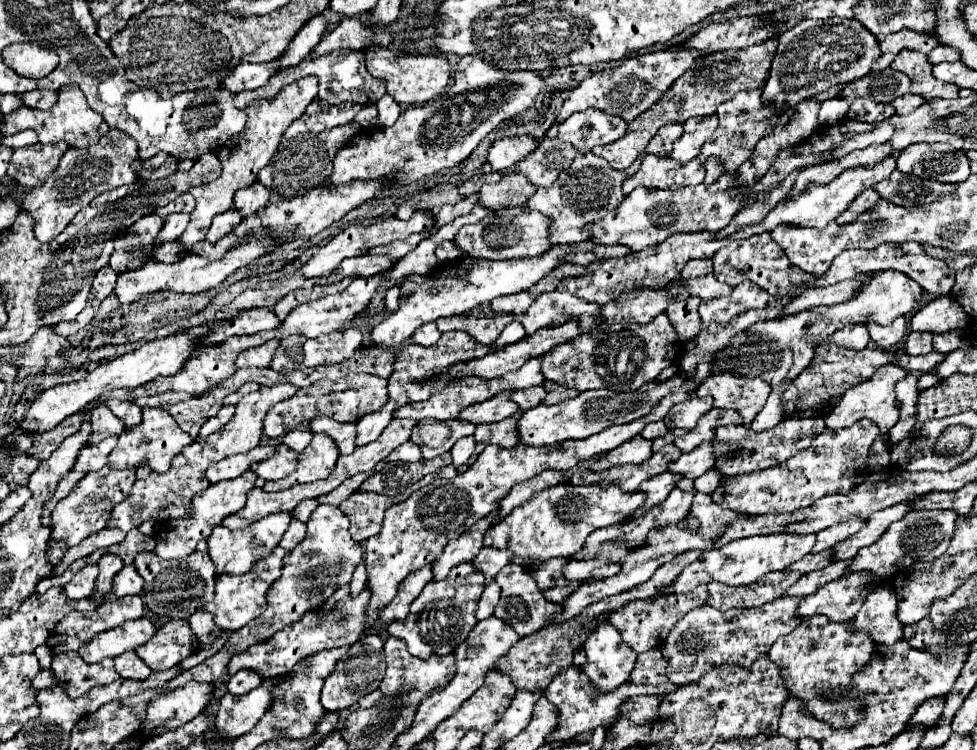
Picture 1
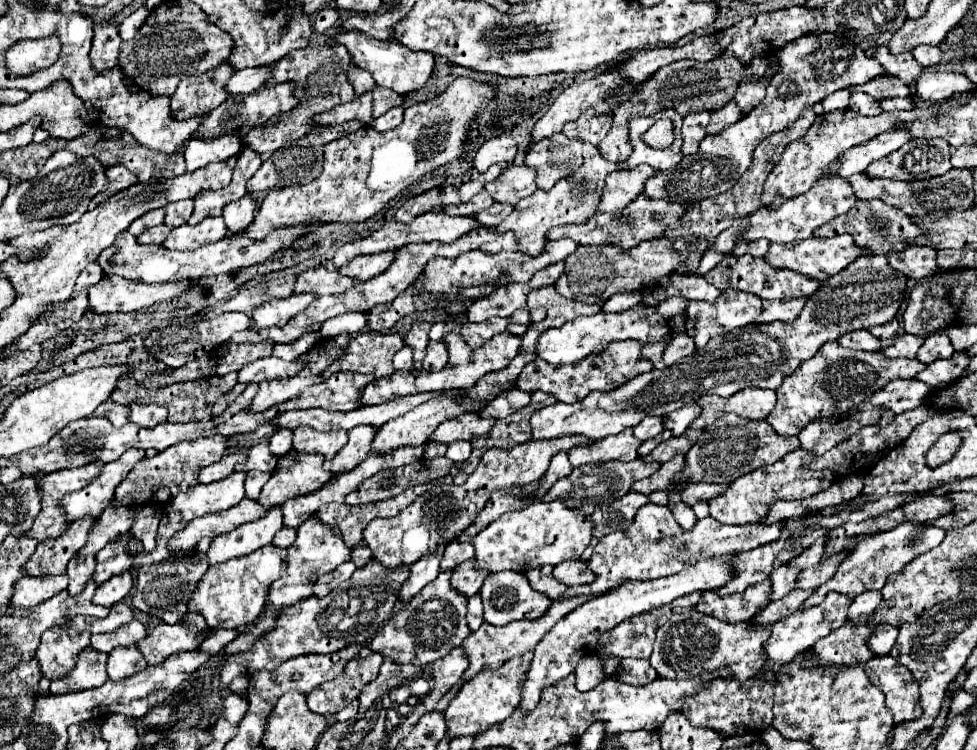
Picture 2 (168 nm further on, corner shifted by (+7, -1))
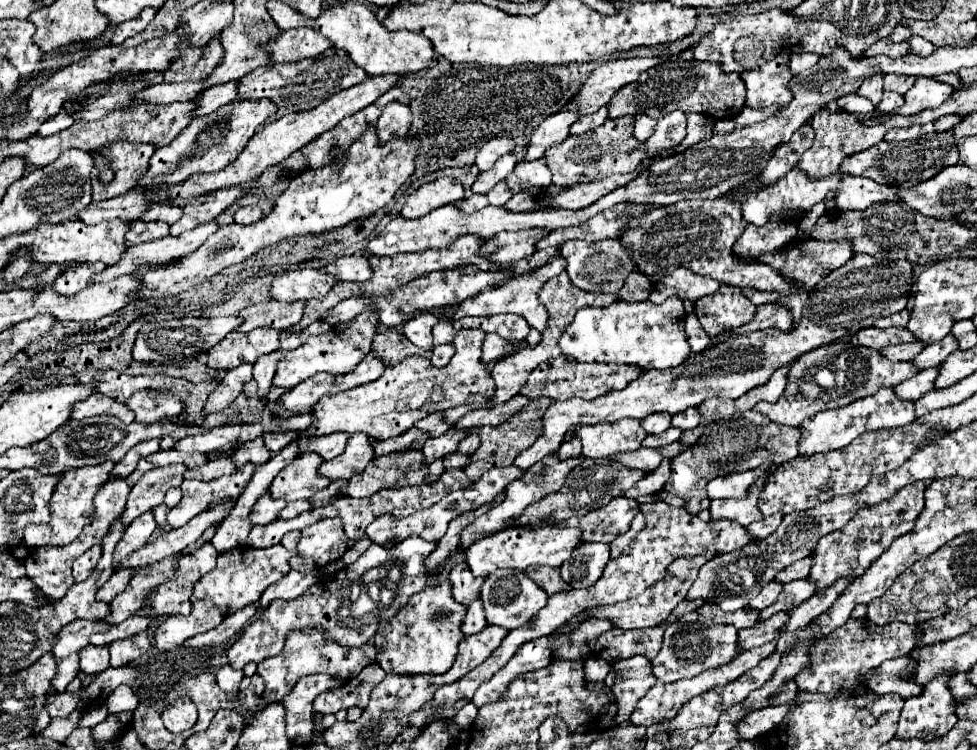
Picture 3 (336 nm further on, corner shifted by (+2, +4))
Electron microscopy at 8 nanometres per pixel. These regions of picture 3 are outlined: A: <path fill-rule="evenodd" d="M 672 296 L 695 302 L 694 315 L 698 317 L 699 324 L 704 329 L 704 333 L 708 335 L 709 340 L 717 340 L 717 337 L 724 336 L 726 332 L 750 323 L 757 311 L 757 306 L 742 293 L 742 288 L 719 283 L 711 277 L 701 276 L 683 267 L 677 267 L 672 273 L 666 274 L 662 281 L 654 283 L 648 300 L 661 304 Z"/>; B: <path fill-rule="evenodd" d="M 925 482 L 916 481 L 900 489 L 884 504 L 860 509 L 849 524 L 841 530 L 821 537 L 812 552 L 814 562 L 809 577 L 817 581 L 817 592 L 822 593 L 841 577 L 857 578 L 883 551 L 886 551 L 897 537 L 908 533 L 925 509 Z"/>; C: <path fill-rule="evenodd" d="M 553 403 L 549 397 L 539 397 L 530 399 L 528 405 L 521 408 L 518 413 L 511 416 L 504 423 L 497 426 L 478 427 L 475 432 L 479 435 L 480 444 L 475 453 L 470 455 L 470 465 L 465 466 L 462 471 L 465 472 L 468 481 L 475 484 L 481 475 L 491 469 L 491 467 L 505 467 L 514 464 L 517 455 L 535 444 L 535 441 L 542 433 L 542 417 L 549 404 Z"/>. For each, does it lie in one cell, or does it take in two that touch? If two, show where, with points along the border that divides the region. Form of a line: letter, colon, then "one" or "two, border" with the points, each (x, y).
A: two, border (722, 284), (715, 292), (700, 296), (694, 301)
B: one
C: one

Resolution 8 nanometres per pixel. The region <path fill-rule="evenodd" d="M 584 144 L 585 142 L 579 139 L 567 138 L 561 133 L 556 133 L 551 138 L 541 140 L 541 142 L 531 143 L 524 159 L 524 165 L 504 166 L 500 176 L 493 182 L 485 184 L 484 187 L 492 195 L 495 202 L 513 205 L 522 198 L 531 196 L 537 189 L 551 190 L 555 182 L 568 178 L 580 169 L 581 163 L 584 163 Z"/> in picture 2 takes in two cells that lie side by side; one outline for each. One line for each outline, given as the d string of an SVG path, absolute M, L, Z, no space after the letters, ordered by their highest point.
M561 133L531 143L524 165L536 170L537 189L551 190L555 182L576 173L581 163L584 163L584 144L579 139L567 138Z
M507 165L496 180L485 184L485 189L499 204L517 204L537 190L537 172L526 165Z

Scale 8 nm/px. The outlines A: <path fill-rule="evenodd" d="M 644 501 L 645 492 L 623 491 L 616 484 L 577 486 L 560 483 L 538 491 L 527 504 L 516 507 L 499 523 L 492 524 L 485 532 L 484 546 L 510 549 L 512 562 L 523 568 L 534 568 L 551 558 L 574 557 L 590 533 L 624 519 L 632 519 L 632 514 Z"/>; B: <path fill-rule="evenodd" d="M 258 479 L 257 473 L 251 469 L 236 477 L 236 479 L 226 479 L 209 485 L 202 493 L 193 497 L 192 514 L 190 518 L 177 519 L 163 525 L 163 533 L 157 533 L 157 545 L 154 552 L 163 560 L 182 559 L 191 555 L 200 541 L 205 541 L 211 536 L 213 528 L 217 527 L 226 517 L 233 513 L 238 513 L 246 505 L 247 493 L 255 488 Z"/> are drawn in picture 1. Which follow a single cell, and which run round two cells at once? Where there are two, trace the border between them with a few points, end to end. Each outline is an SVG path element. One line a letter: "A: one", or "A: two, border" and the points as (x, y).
A: one
B: one

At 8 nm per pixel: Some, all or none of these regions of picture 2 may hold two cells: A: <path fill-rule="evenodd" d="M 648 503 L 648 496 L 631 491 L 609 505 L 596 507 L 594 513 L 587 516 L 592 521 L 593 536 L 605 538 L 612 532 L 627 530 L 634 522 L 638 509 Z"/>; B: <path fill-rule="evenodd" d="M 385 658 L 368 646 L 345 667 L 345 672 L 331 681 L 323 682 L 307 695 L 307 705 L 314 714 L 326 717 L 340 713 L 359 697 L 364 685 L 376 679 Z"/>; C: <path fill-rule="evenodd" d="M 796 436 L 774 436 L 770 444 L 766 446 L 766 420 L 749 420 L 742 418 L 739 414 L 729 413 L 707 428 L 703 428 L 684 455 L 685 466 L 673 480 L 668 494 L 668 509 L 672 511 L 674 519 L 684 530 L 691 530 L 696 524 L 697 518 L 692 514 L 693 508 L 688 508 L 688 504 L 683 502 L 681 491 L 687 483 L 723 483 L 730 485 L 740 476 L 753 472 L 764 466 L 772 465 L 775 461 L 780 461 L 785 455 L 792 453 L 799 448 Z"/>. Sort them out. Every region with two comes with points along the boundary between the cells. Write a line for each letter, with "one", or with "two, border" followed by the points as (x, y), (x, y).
A: one
B: one
C: one

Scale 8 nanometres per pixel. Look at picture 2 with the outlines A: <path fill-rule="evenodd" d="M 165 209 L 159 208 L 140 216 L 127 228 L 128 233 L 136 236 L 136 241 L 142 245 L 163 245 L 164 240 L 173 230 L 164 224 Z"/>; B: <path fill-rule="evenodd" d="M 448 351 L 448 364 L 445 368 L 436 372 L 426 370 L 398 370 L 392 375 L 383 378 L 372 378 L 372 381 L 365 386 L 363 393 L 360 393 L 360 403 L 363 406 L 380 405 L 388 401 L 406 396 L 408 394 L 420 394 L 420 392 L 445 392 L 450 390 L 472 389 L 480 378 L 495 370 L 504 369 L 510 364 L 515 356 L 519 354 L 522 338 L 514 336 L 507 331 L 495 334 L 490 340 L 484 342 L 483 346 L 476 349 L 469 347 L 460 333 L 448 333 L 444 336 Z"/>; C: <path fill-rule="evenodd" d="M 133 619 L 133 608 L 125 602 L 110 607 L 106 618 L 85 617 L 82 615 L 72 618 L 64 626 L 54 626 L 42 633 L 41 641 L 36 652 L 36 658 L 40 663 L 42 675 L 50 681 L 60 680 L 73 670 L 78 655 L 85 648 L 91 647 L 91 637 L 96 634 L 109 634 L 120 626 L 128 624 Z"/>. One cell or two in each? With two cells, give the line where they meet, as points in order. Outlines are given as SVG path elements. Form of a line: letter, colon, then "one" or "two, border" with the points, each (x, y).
A: two, border (163, 224), (160, 223), (147, 227), (136, 236)
B: one
C: one

